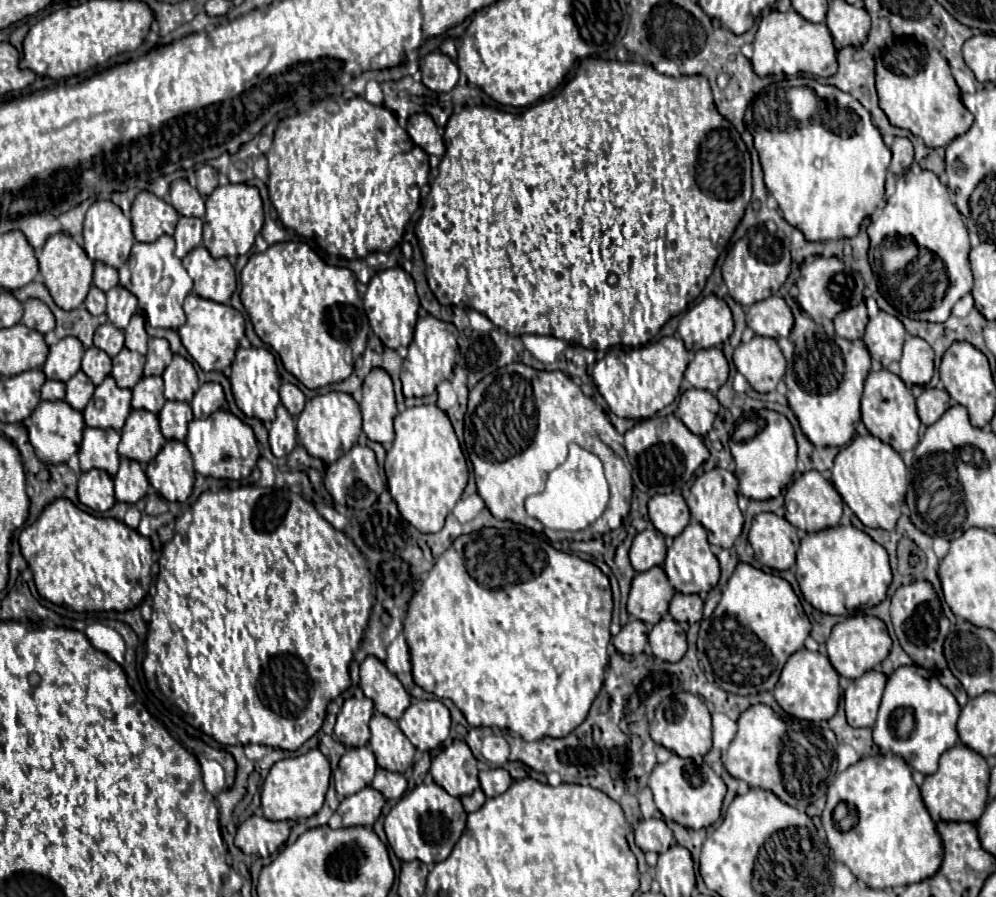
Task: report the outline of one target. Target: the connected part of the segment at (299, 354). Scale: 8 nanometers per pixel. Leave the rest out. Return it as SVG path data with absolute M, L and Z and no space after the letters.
M276 243L264 253L254 253L240 273L240 299L250 315L256 335L270 345L282 359L282 365L304 387L318 389L340 383L352 373L352 361L346 361L346 347L352 349L352 359L358 359L368 341L368 317L362 299L356 291L356 277L350 269L326 265L306 243Z

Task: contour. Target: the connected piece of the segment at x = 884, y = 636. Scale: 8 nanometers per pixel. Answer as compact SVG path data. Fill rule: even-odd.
M854 615L848 617L846 621L834 625L830 639L826 641L828 647L828 659L832 667L838 671L838 675L848 677L848 679L858 679L864 673L876 669L886 657L892 647L892 639L886 631L884 621L872 615Z

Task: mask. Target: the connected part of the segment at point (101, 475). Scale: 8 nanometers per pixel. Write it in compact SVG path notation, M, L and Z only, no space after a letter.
M100 469L82 473L78 481L78 499L92 511L108 511L116 503L112 477Z

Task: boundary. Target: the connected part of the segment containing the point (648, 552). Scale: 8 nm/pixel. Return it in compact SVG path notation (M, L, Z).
M652 525L638 533L630 547L630 563L638 573L662 565L664 555L666 555L664 535L660 535L660 531L656 531Z

